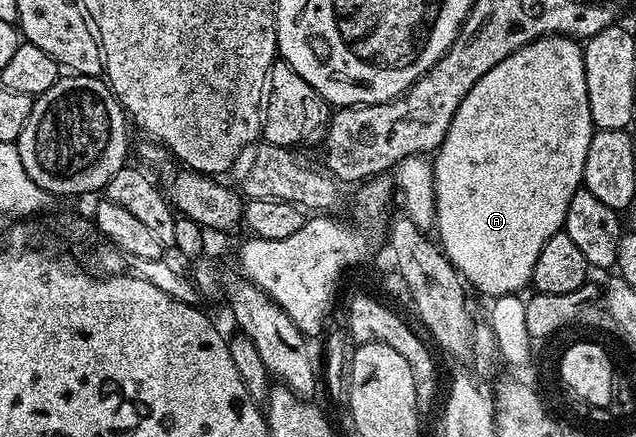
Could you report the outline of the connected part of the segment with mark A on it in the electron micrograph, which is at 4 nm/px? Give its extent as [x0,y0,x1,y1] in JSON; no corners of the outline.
[431,35,595,298]

